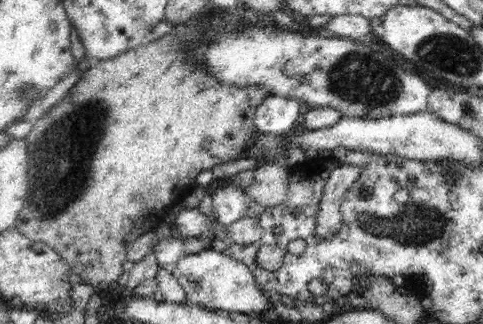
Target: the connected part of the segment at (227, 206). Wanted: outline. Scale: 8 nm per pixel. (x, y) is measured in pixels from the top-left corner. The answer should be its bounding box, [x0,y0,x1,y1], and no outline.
[212,180,252,227]

